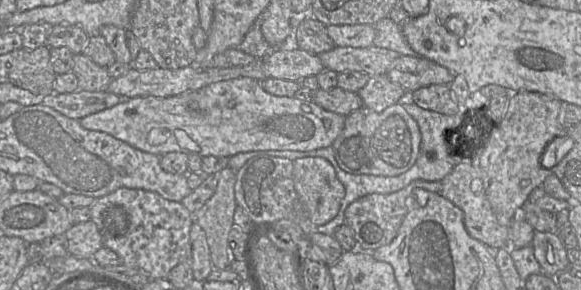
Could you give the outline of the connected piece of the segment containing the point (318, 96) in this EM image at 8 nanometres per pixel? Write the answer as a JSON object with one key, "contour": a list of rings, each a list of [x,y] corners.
{"contour":[[[340,87],[330,90],[319,88],[313,93],[312,101],[327,111],[343,116],[363,106],[363,101],[357,92],[350,92]]]}

